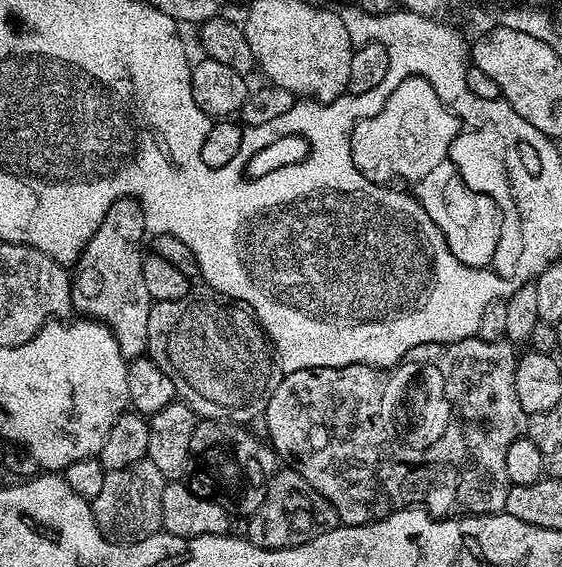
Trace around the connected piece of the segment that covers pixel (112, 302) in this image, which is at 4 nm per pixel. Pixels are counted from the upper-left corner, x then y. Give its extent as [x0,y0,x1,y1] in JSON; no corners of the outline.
[70,198,153,360]

